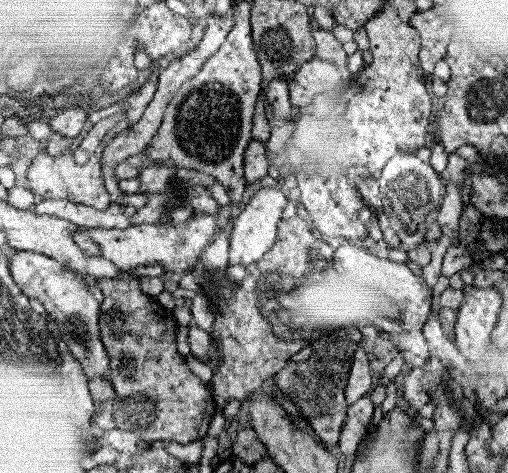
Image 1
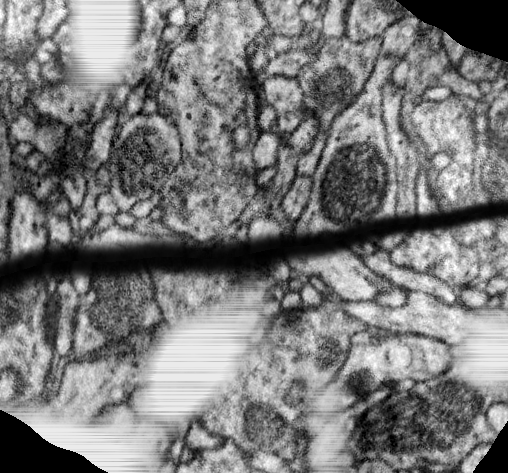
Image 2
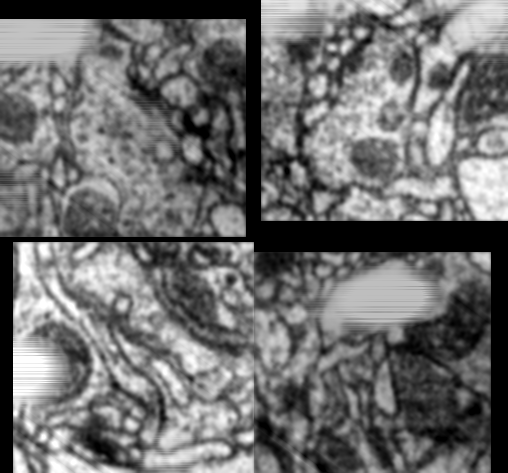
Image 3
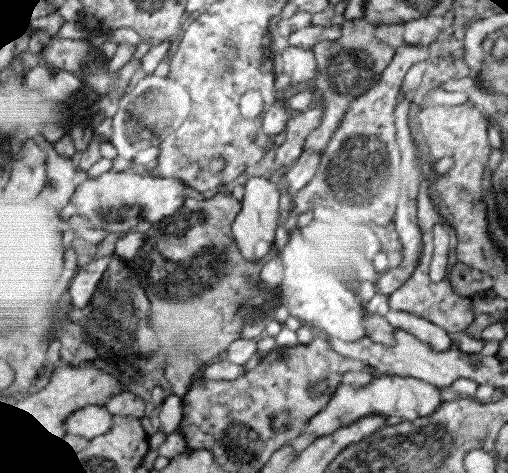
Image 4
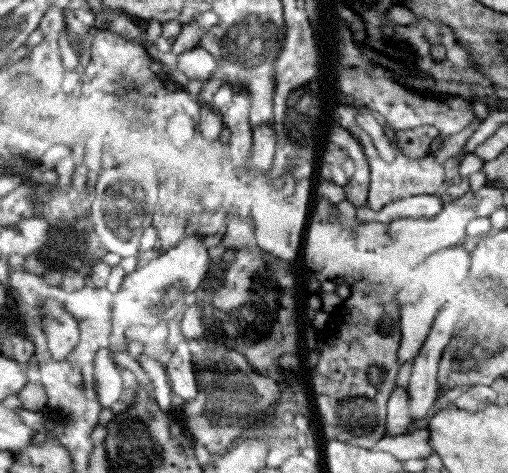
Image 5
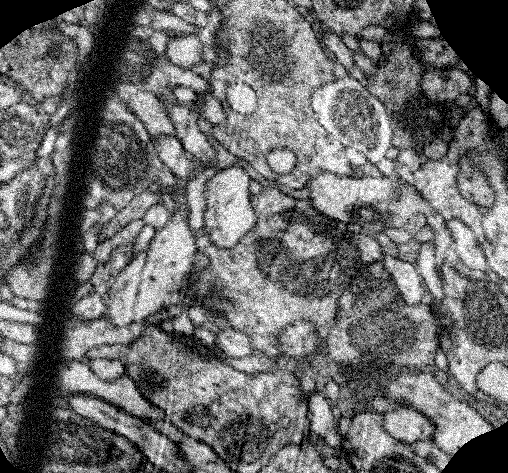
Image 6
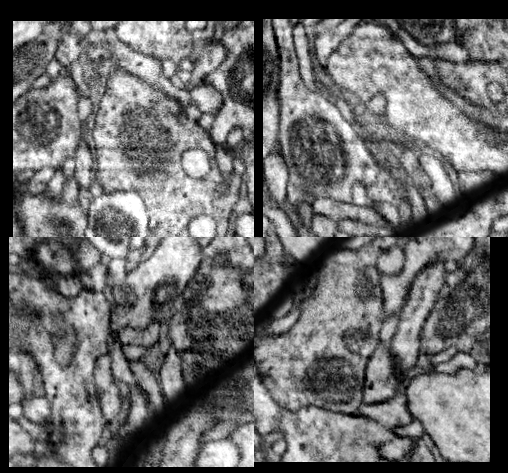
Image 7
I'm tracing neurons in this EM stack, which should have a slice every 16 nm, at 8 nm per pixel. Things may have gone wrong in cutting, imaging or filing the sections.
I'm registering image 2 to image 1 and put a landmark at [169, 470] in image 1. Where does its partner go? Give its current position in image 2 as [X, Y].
[208, 465]

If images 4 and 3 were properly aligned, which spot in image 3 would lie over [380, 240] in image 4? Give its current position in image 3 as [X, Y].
[115, 405]

